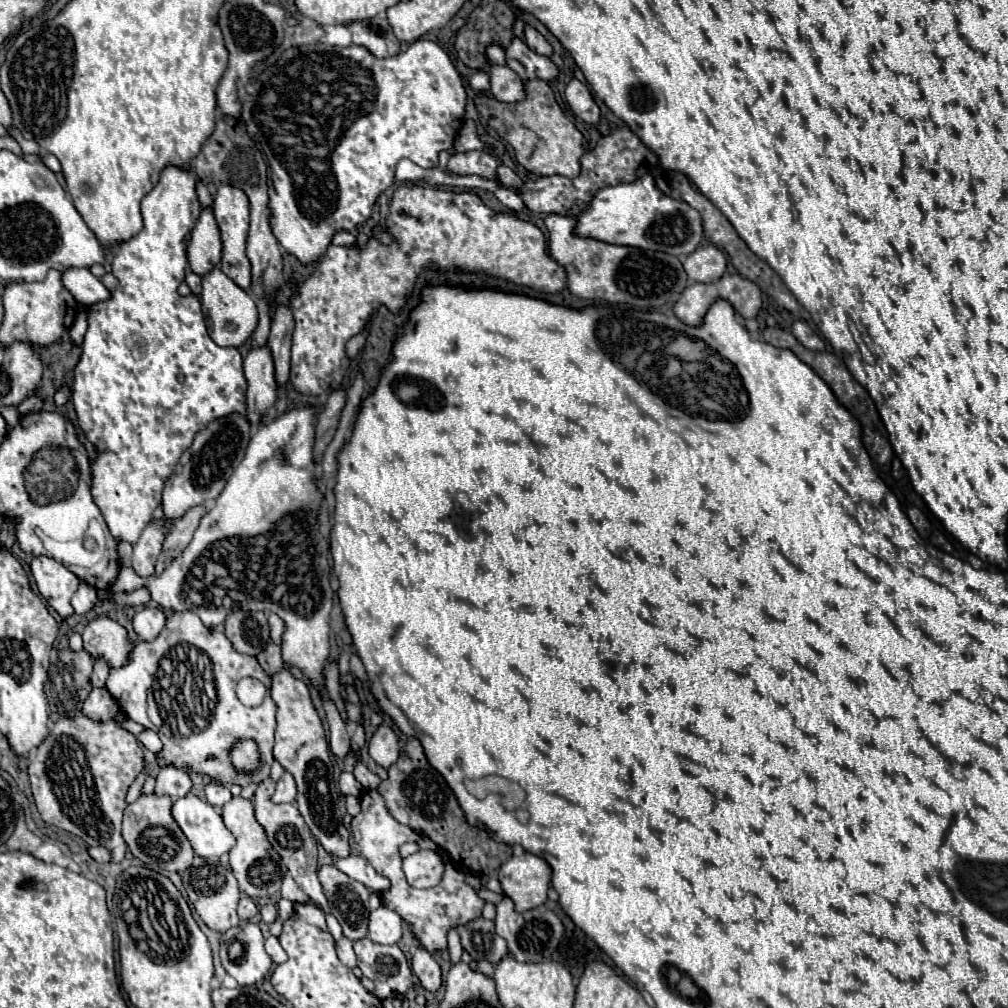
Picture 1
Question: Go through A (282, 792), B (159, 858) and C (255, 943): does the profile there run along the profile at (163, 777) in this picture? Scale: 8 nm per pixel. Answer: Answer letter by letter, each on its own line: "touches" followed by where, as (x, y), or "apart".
A: apart
B: touches (163, 794)
C: apart

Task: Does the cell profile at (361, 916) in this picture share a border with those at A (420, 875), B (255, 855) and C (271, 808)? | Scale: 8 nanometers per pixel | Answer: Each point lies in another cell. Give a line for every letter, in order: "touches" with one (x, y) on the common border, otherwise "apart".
A: apart
B: apart
C: touches (323, 891)

